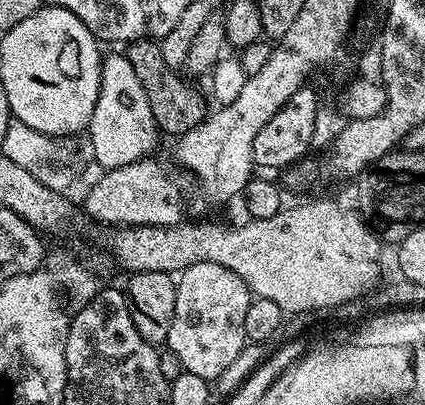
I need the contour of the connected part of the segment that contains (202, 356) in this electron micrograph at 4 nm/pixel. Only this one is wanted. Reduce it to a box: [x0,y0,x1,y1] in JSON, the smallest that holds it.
[166,262,254,382]

